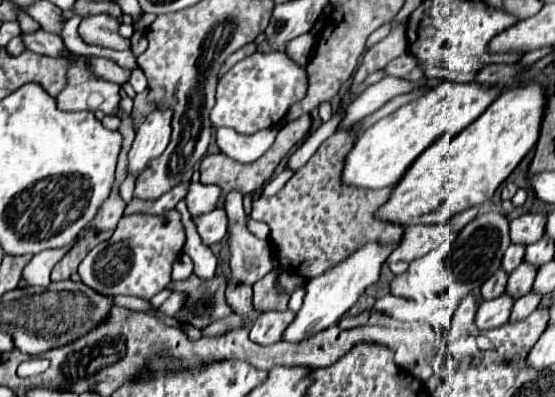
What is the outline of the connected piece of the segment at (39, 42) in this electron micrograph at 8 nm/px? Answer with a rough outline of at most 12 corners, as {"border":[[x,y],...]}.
{"border":[[37,31],[23,35],[29,51],[61,57],[65,43],[59,35]]}

